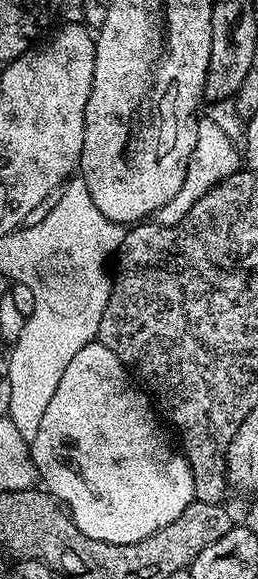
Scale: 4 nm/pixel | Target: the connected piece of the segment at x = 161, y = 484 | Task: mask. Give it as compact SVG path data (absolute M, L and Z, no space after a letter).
M98 342L87 344L66 367L42 415L37 436L30 442L42 487L66 507L77 530L97 538L97 542L141 542L141 538L149 538L161 526L169 526L173 518L181 518L185 506L196 499L186 456L173 440L171 445L168 429L159 425L152 401L142 391L139 393L130 379L127 365L120 362L113 350Z

